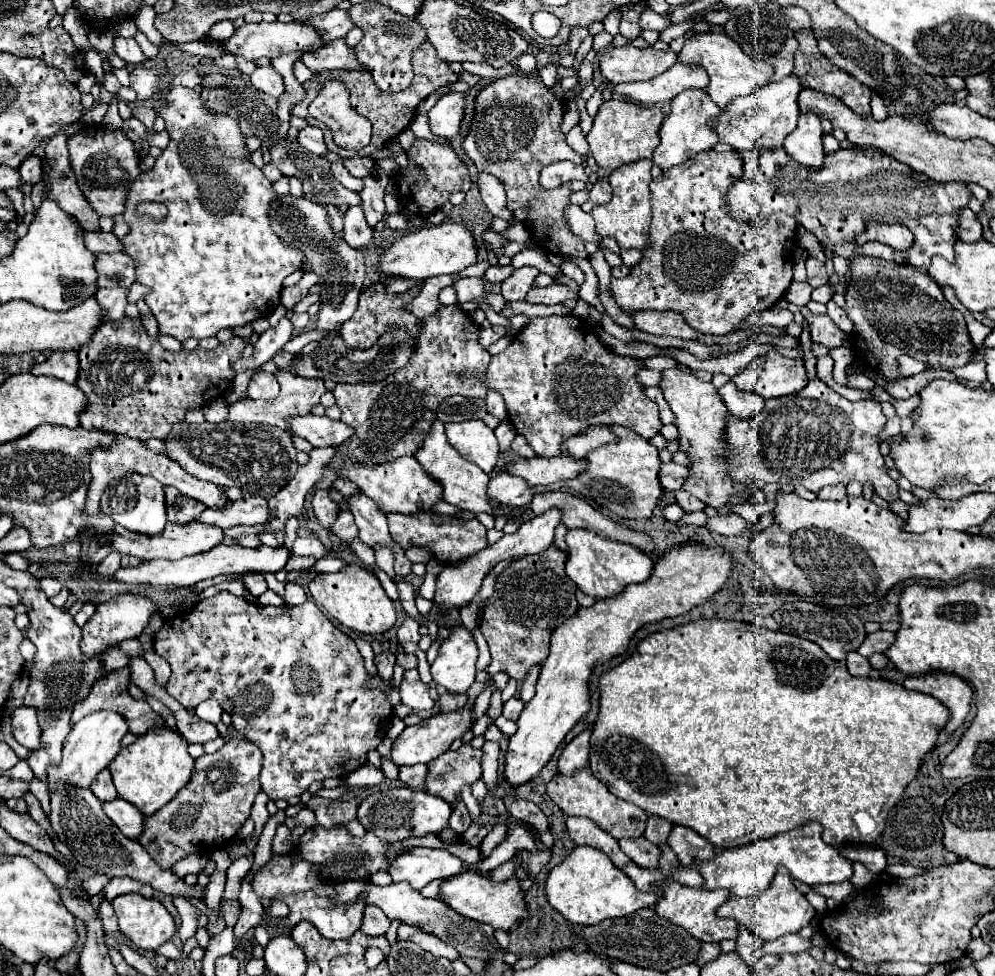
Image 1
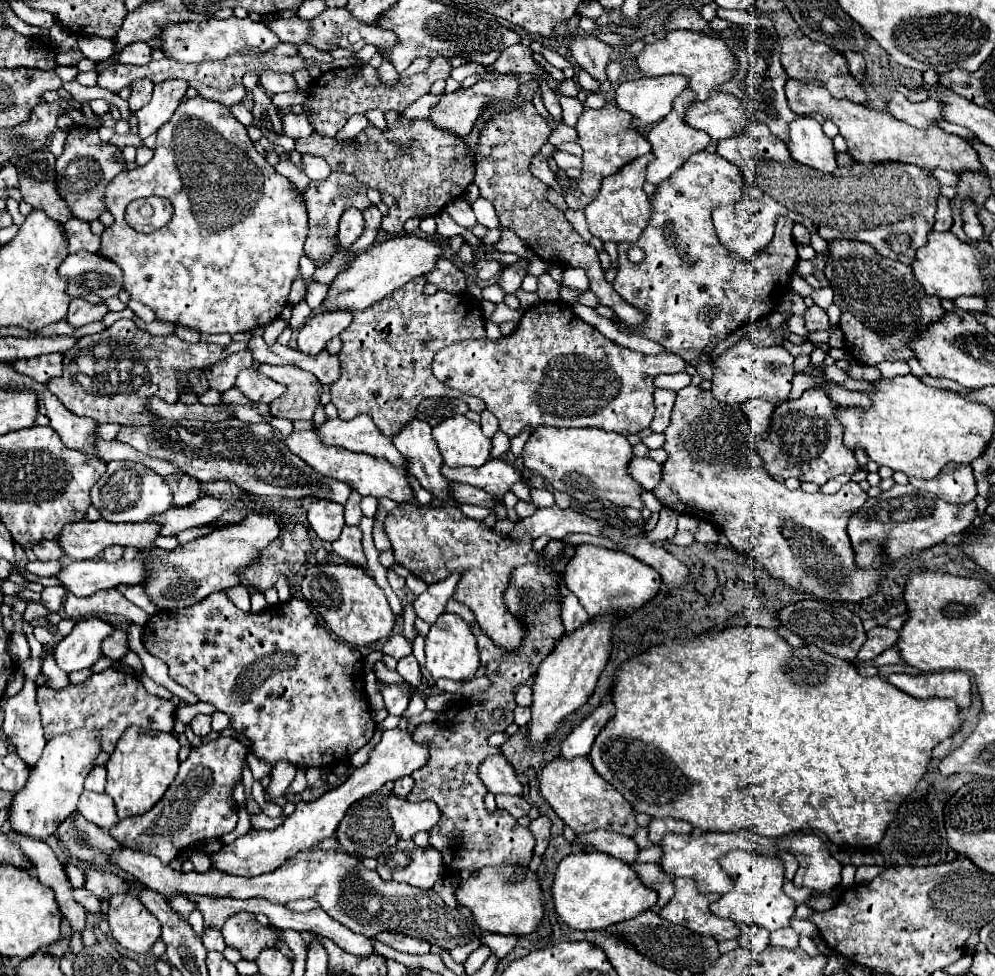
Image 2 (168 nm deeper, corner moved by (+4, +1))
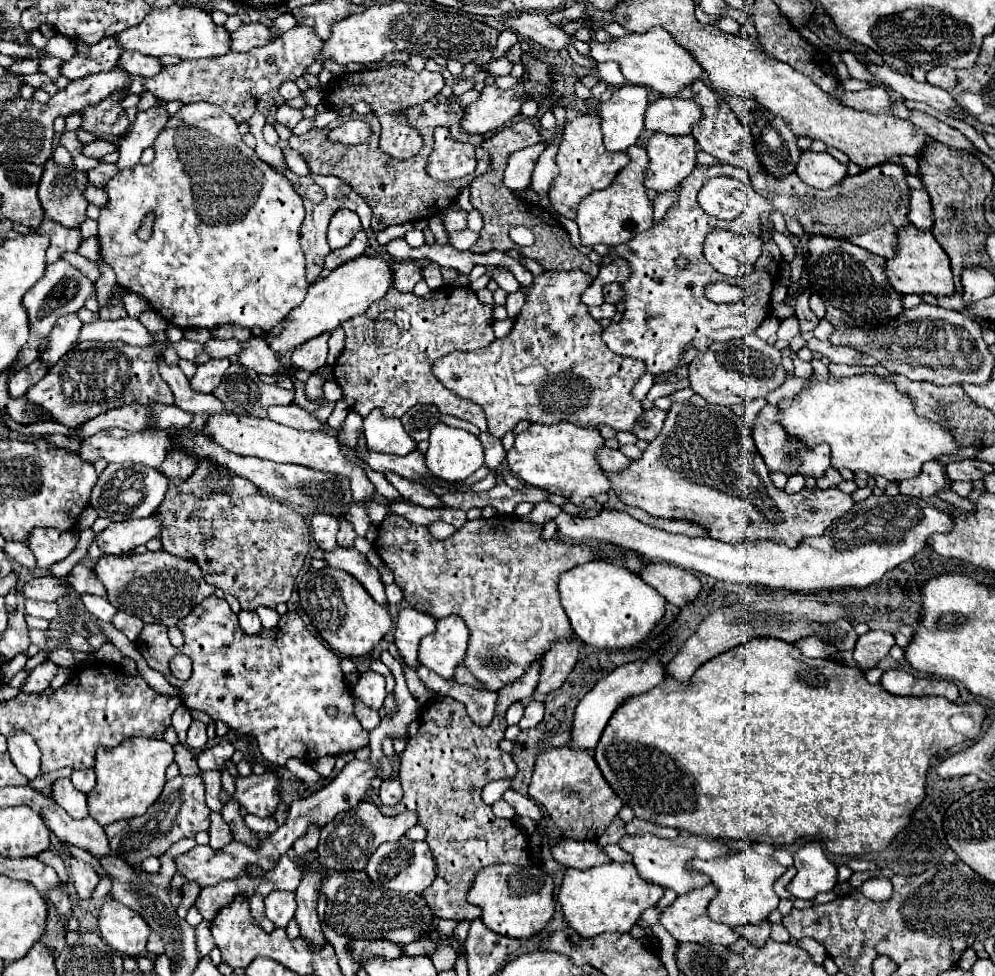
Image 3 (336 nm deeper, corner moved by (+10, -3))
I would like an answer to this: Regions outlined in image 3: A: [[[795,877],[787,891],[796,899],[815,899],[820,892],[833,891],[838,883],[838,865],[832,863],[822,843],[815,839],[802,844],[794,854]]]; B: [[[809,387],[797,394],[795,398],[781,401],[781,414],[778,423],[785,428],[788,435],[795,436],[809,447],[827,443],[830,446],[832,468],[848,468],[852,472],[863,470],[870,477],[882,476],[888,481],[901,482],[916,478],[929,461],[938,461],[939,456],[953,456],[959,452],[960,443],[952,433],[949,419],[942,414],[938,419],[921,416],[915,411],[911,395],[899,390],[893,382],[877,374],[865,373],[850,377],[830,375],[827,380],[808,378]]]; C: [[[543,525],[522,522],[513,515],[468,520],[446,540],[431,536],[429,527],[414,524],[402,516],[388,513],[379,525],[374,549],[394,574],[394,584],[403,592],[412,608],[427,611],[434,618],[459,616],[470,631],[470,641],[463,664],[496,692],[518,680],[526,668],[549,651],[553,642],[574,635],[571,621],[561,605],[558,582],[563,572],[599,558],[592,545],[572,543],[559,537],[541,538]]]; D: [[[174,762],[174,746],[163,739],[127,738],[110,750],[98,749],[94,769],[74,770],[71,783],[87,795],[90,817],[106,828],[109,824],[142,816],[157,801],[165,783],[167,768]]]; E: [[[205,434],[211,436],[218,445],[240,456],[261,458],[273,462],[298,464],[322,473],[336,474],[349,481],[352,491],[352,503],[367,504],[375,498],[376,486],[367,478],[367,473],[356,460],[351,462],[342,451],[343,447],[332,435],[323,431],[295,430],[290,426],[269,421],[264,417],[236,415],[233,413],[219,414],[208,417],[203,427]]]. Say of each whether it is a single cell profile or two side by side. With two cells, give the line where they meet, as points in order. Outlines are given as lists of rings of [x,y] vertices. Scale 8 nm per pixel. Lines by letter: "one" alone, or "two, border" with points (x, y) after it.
A: one
B: one
C: one
D: two, border (94, 769), (94, 786), (85, 794)
E: one

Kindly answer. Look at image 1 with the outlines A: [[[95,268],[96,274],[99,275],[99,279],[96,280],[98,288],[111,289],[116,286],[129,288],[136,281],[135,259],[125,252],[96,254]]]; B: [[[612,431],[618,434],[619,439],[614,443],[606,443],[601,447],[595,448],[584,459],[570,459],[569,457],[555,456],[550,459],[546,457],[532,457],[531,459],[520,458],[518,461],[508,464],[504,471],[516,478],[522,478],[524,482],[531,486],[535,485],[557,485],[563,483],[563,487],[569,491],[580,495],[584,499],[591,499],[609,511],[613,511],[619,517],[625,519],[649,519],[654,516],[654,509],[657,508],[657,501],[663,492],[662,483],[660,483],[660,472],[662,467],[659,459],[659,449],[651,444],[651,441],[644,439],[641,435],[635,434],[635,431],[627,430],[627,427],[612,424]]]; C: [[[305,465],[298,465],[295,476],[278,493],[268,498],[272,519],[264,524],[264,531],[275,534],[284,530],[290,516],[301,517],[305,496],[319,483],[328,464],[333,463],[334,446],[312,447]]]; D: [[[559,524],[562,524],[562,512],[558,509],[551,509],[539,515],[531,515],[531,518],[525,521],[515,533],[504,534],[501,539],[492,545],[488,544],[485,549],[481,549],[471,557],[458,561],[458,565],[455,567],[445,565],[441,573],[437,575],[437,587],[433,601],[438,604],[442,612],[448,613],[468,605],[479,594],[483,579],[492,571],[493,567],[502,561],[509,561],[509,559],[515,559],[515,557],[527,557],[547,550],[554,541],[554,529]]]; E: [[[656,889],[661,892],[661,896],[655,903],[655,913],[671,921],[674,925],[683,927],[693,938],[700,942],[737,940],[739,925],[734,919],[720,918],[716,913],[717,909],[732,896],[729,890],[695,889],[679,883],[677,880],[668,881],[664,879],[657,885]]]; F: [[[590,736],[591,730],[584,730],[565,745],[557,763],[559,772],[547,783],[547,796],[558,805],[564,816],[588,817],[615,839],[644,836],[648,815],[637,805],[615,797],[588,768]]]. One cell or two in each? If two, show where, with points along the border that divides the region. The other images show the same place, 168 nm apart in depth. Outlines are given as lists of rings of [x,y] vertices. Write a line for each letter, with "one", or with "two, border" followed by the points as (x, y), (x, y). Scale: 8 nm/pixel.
A: one
B: two, border (586, 458), (586, 468), (574, 478), (565, 482)
C: one
D: one
E: one
F: two, border (587, 768), (581, 768), (572, 775), (558, 774)

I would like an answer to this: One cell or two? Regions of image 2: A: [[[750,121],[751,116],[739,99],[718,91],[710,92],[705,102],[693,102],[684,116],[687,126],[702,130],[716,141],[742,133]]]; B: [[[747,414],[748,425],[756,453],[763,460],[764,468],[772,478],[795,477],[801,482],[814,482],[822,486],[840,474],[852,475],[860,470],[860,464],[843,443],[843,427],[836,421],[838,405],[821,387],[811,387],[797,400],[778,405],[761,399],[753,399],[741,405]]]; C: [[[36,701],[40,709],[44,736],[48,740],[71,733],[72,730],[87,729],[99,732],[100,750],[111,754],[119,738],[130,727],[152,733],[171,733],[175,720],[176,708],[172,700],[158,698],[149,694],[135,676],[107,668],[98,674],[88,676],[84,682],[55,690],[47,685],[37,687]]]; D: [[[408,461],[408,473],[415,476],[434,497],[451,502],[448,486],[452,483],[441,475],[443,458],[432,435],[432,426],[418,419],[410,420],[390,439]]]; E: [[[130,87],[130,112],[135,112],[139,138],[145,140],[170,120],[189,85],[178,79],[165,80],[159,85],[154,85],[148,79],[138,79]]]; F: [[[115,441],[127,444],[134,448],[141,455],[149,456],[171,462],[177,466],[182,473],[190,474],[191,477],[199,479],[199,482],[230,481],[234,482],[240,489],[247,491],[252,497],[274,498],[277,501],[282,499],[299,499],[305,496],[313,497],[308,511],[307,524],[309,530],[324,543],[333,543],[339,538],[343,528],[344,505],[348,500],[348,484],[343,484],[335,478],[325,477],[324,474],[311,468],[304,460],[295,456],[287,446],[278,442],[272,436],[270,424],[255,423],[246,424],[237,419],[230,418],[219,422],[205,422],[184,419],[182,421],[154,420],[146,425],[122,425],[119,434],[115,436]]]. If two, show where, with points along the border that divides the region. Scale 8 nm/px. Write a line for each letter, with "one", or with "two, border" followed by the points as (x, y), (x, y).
A: one
B: two, border (776, 405), (766, 433), (762, 437), (754, 437)
C: one
D: one
E: two, border (154, 85), (149, 101), (135, 112)
F: two, border (314, 499), (330, 500), (343, 505)

